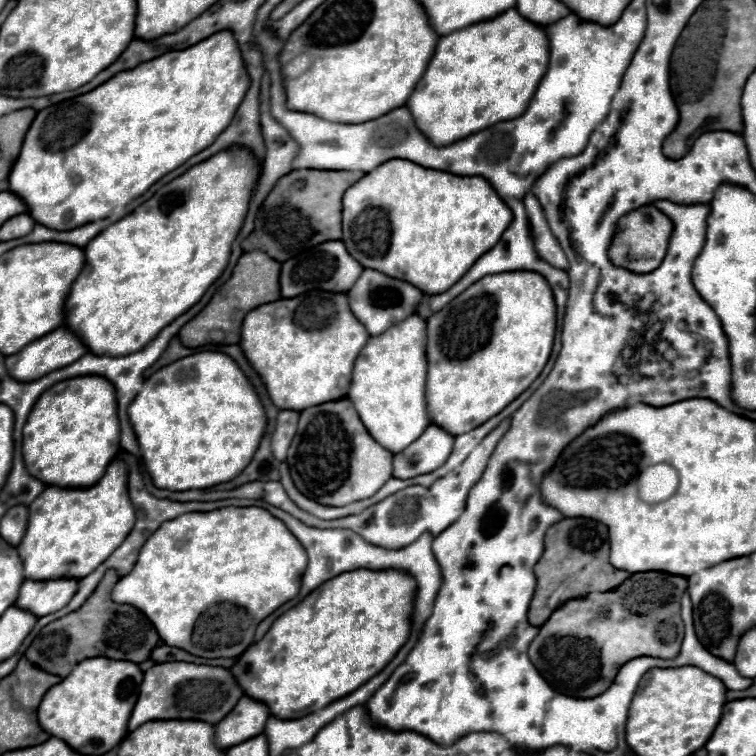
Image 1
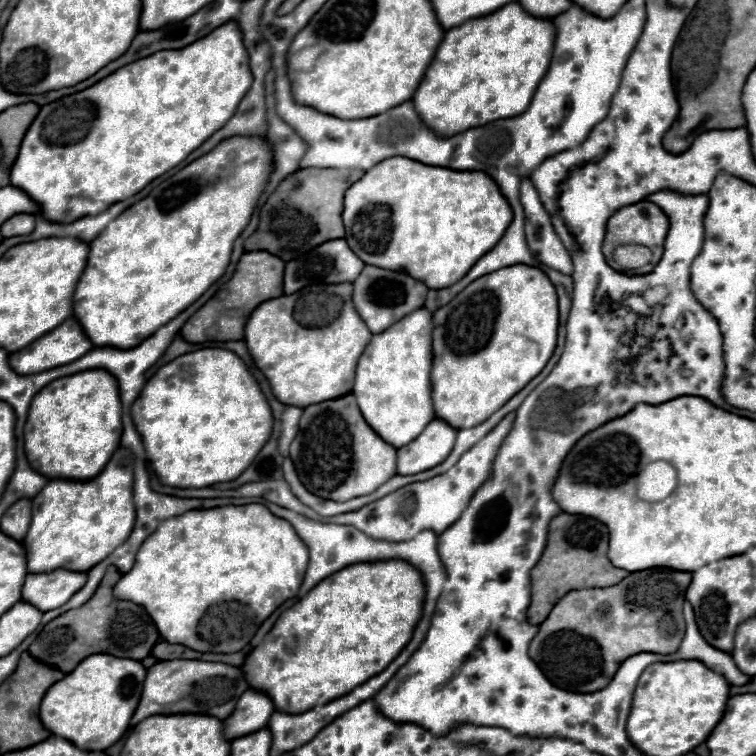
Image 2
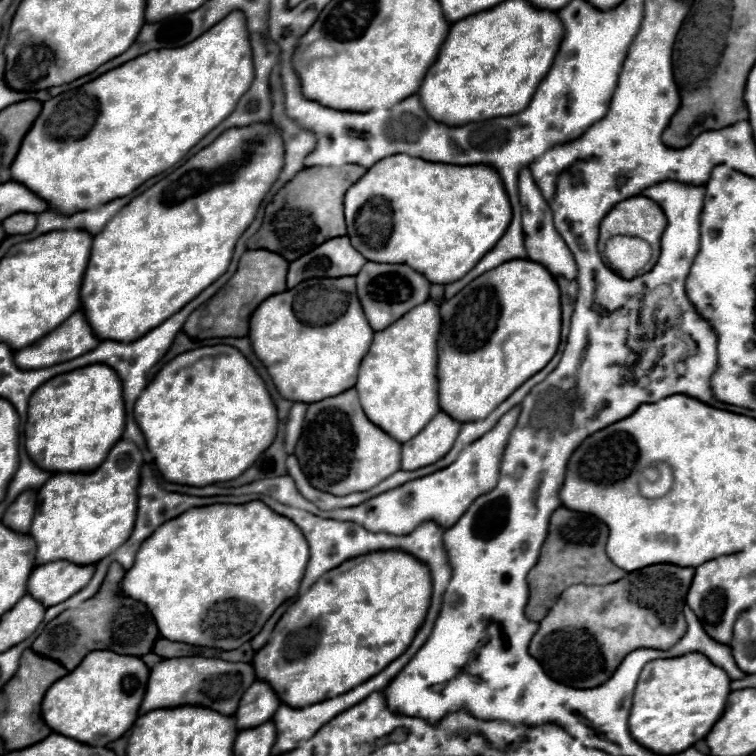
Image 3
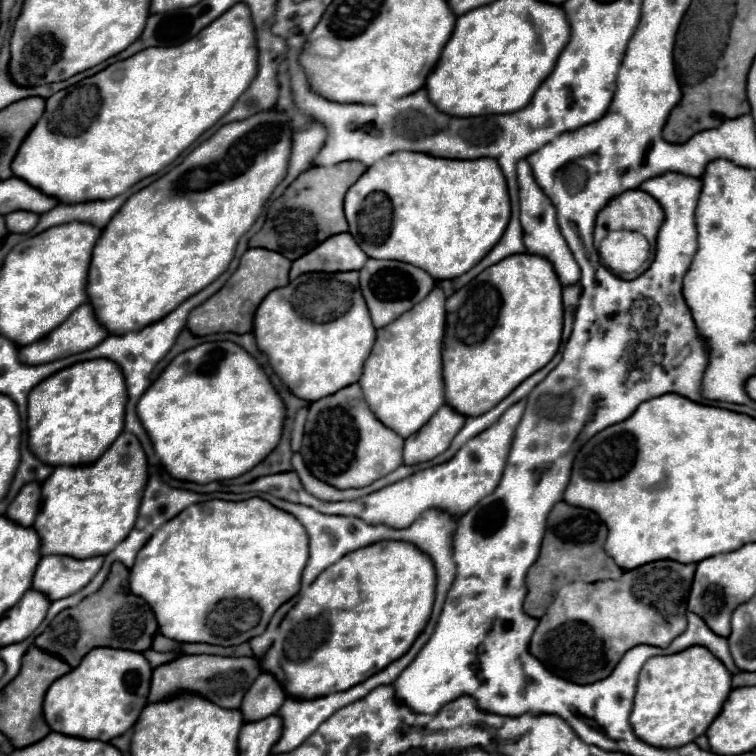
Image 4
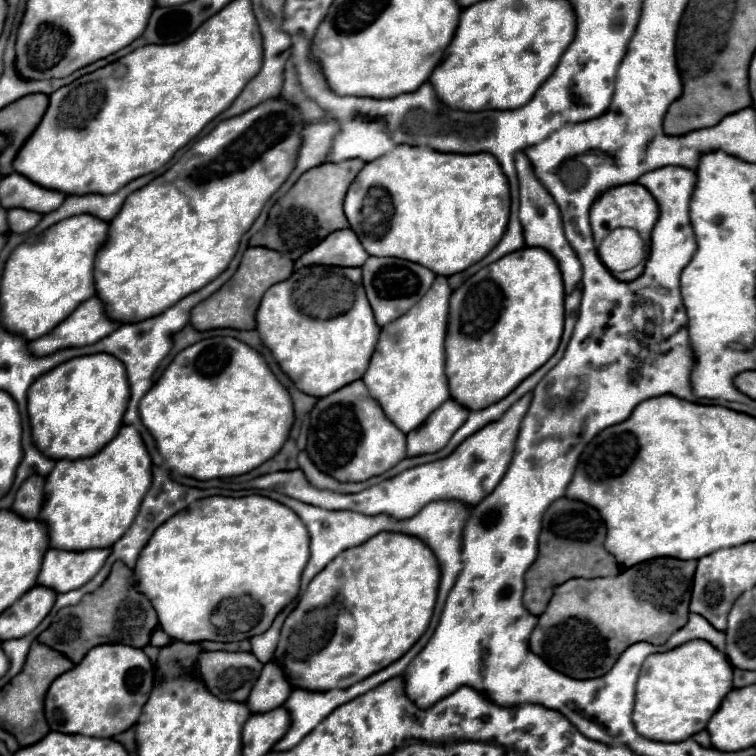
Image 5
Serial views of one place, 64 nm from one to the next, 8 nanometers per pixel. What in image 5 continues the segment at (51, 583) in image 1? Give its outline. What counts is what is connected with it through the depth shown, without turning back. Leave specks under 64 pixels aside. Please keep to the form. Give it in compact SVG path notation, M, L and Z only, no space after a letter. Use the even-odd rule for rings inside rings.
M110 548L106 550L88 550L88 552L66 552L66 550L48 550L36 584L52 588L56 594L70 592L80 588L102 568Z

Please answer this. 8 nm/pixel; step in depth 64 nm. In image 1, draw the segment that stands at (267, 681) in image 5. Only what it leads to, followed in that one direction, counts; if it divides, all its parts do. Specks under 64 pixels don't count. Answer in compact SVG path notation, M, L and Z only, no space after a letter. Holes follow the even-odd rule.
M242 696L242 700L238 700L238 708L234 708L234 712L226 716L226 720L220 720L214 726L216 746L220 750L228 750L242 740L250 740L252 736L262 734L268 716L270 714L264 704Z

